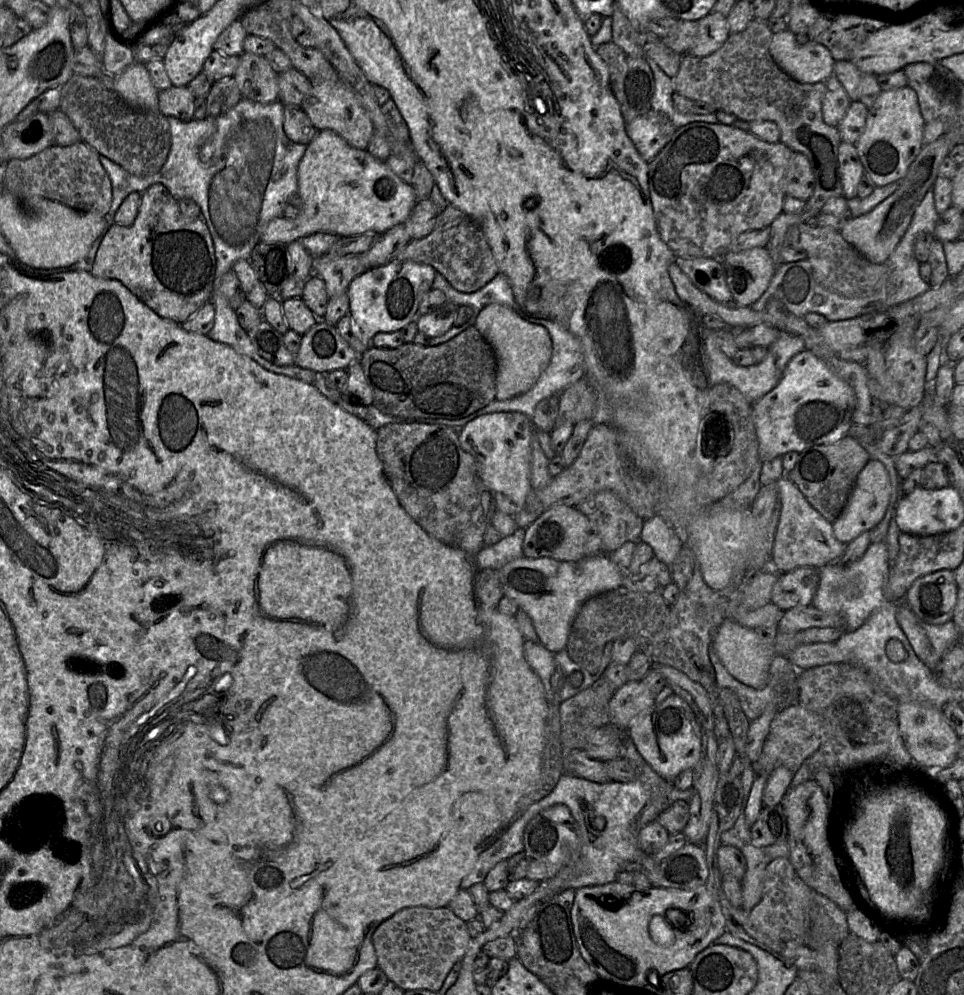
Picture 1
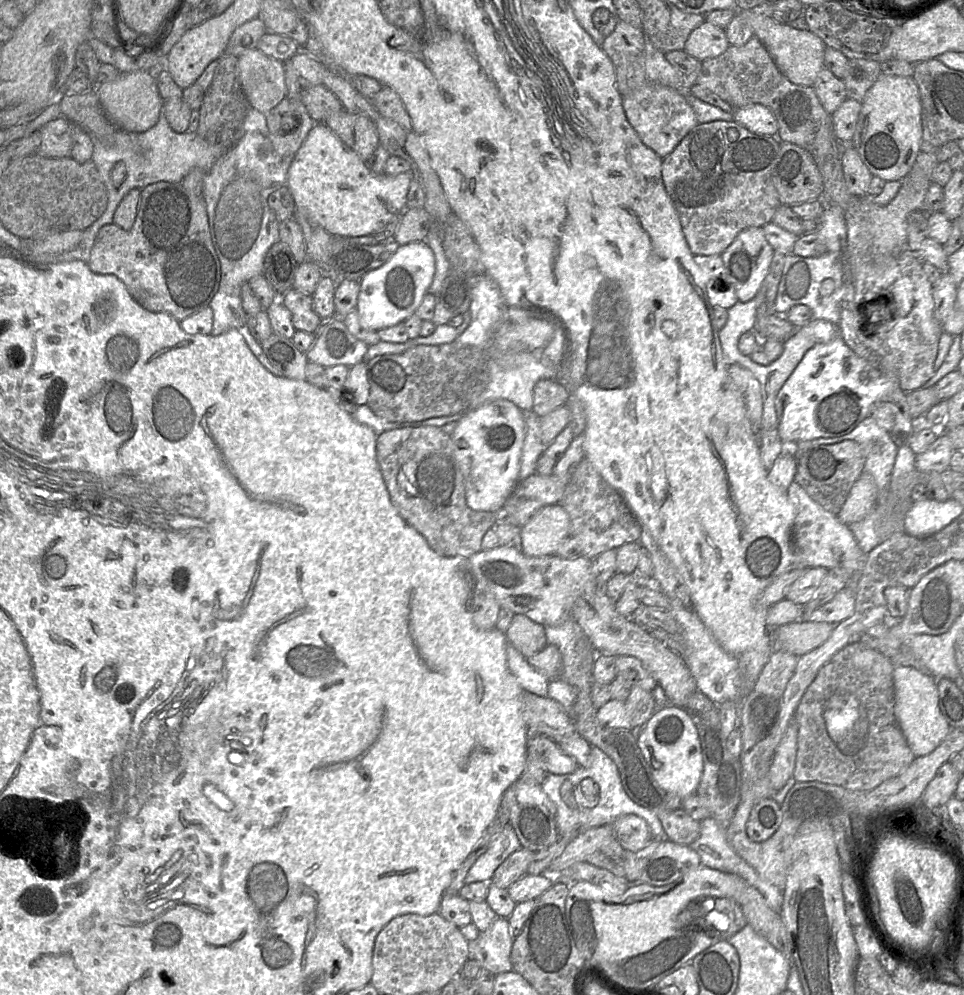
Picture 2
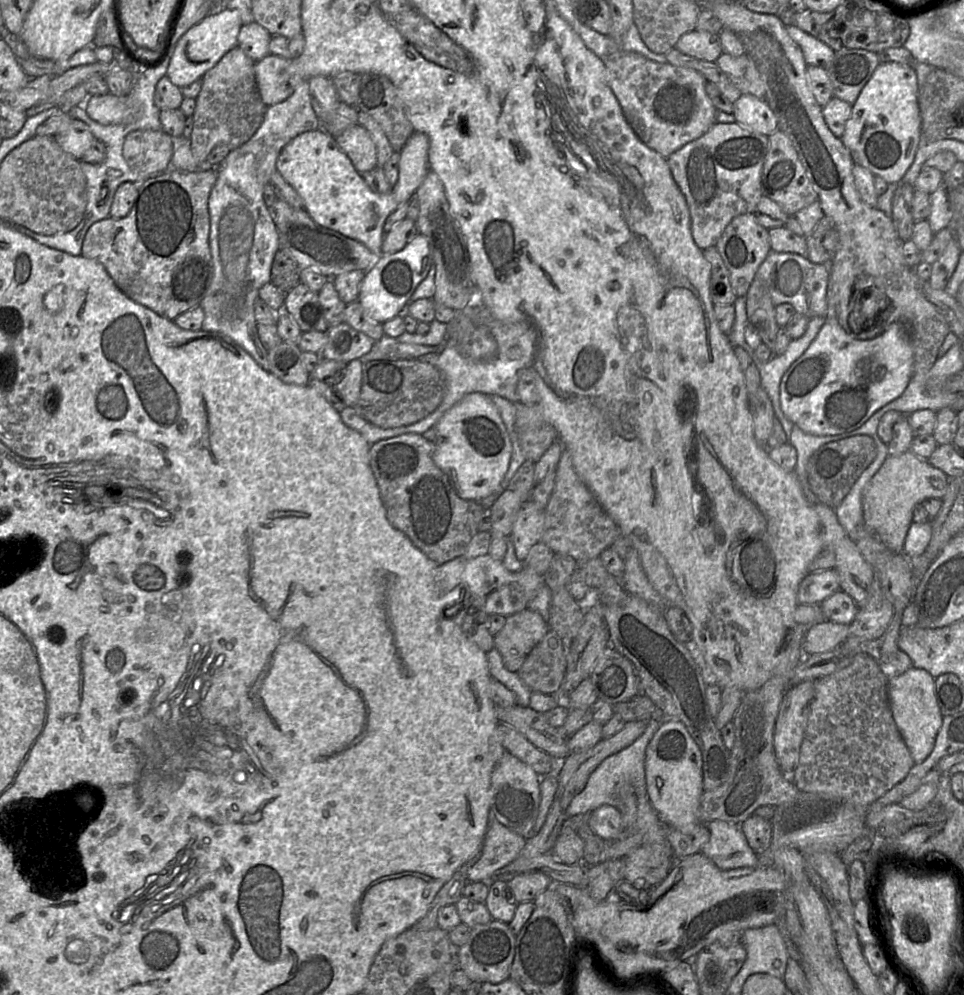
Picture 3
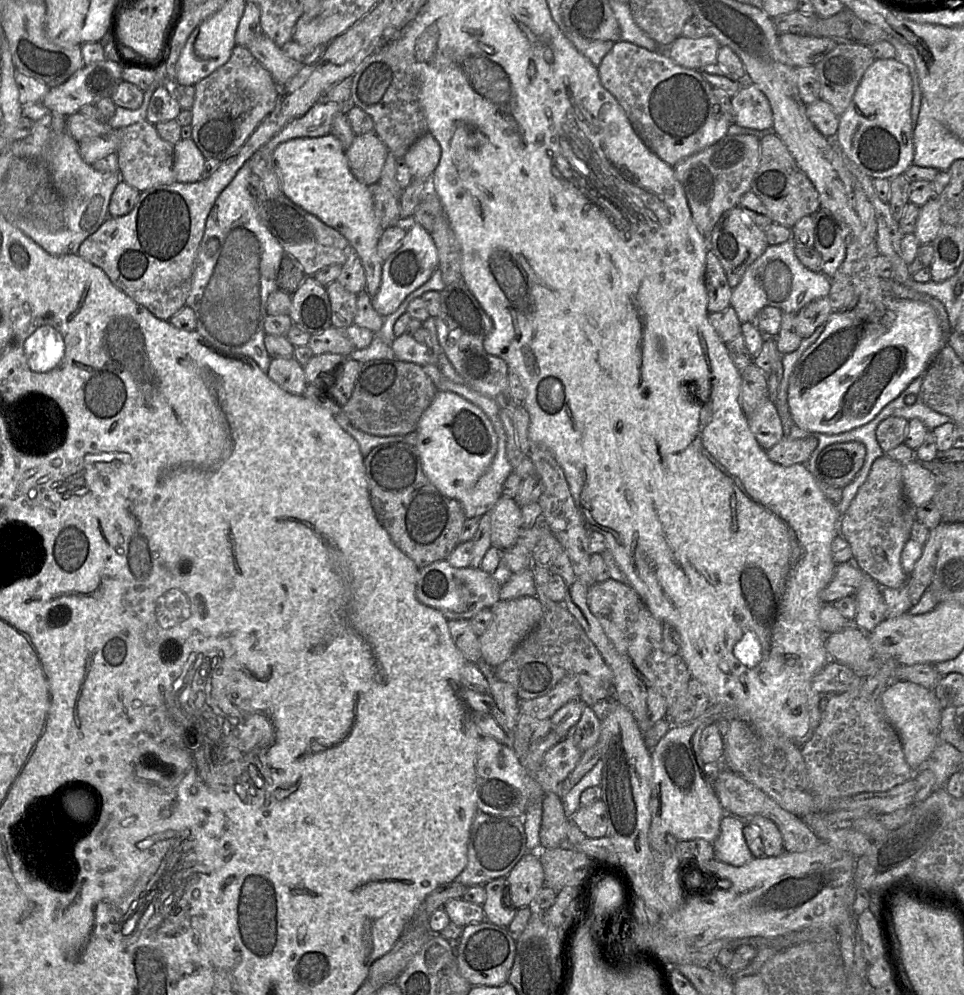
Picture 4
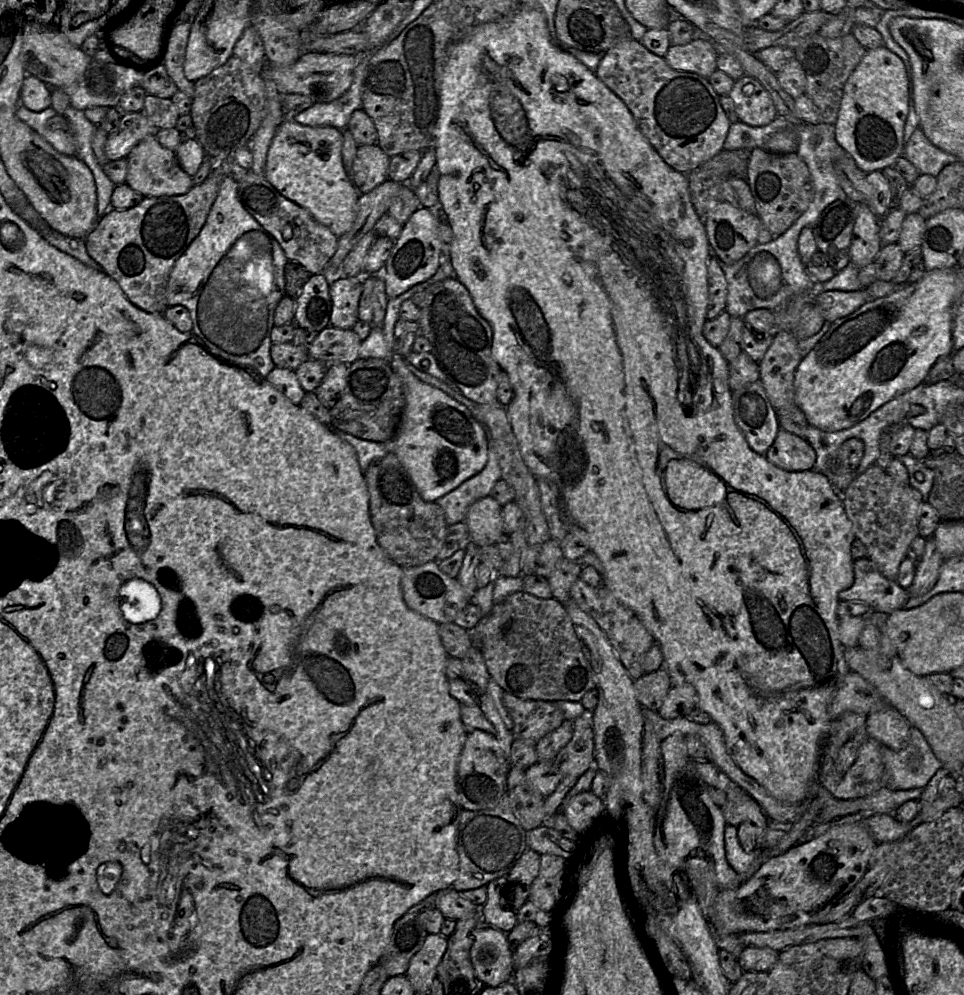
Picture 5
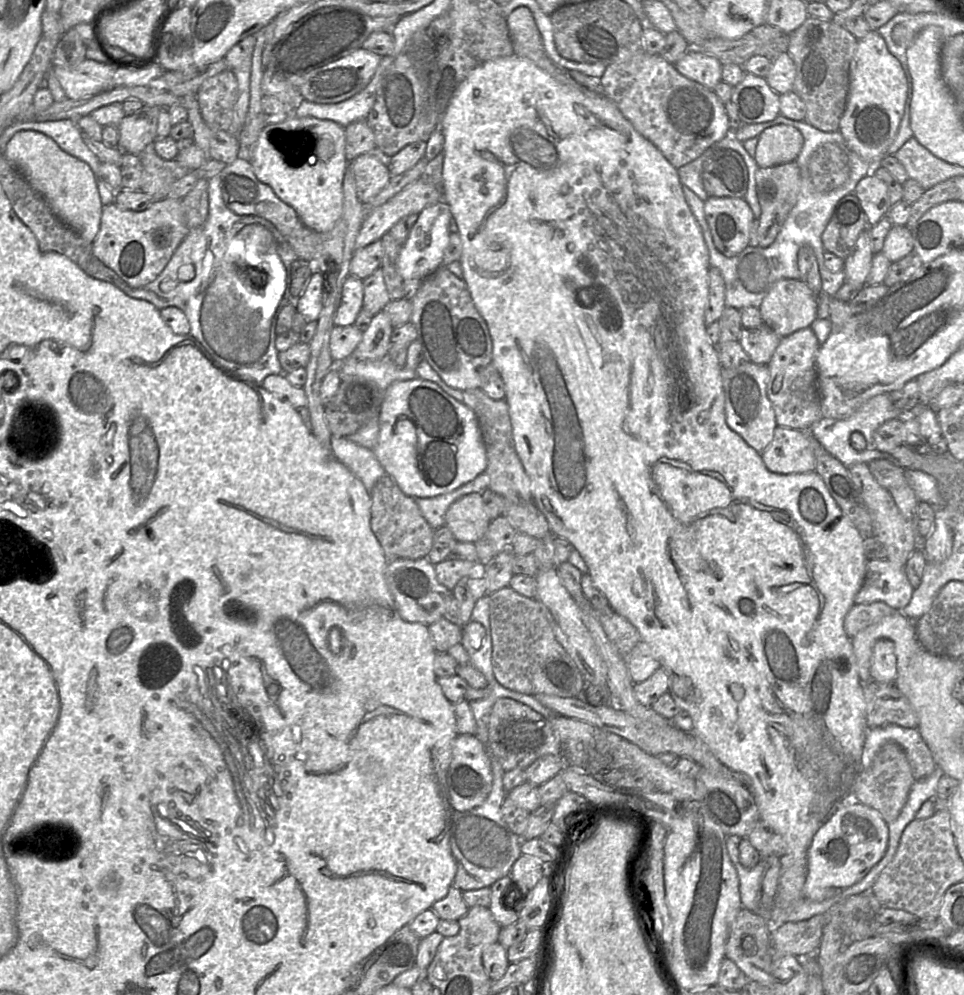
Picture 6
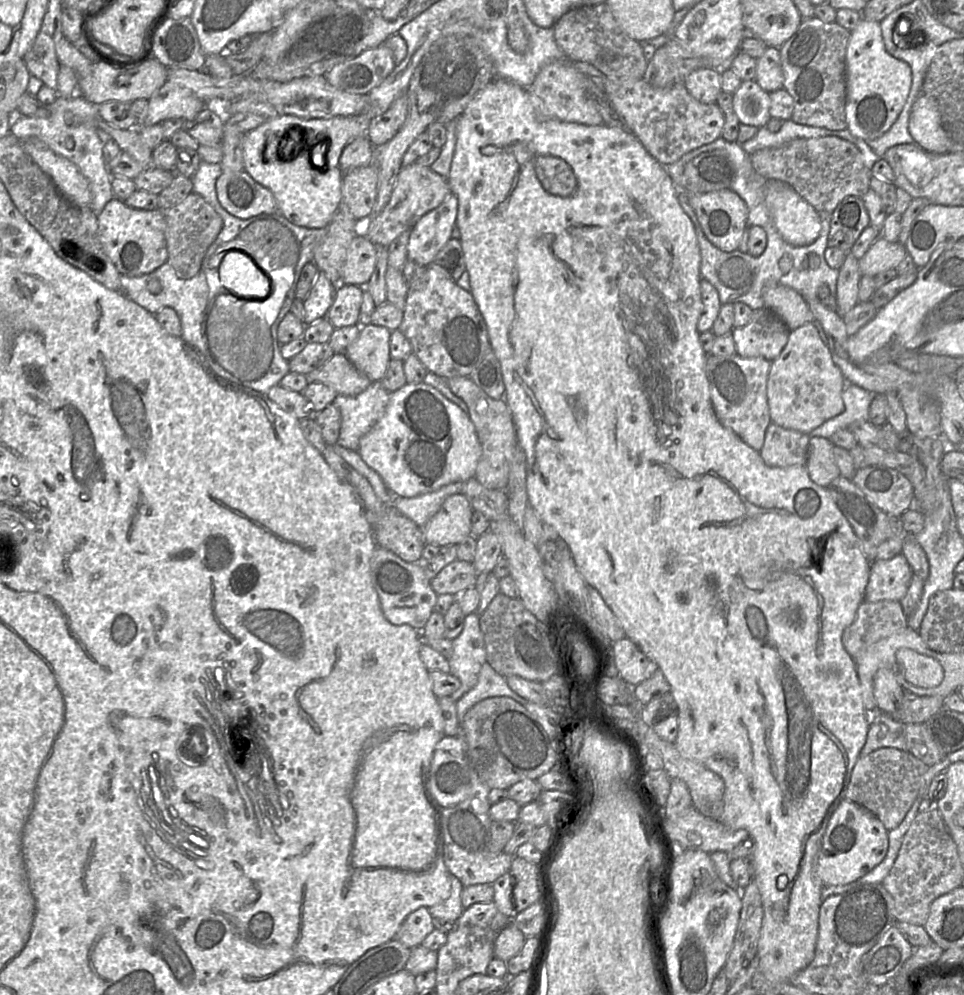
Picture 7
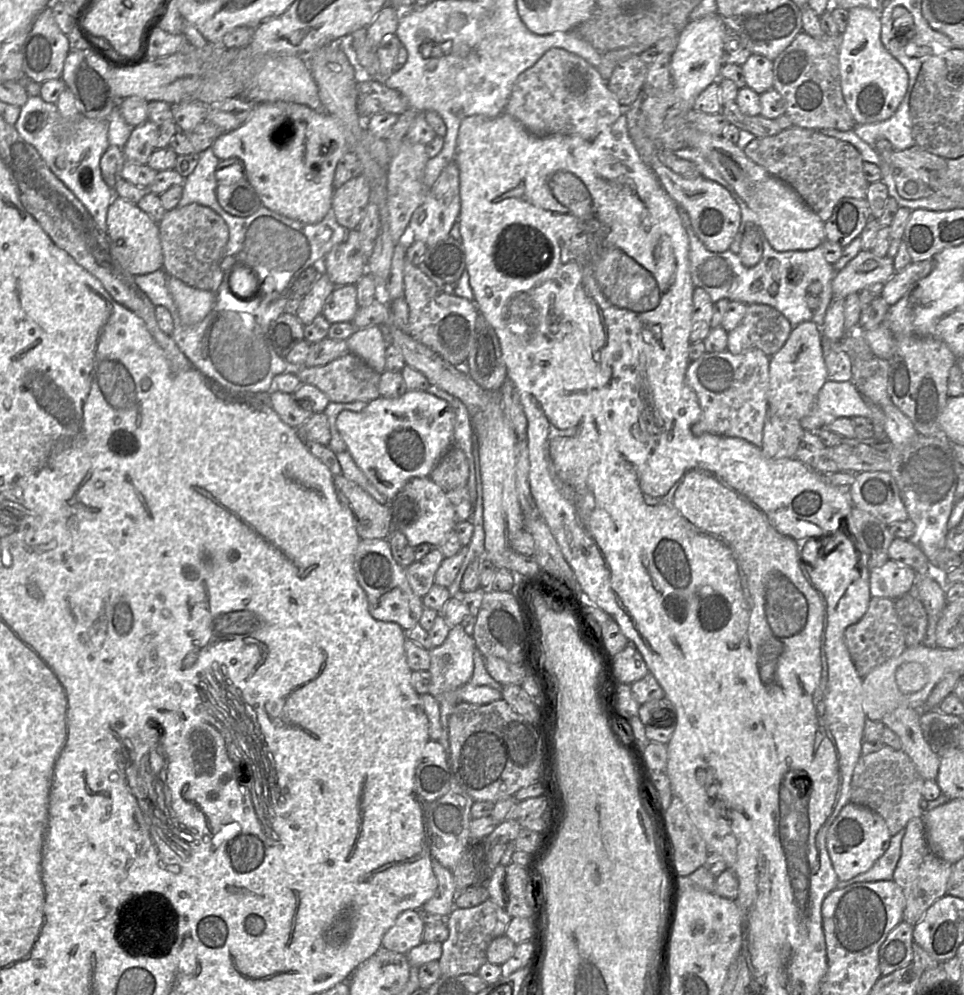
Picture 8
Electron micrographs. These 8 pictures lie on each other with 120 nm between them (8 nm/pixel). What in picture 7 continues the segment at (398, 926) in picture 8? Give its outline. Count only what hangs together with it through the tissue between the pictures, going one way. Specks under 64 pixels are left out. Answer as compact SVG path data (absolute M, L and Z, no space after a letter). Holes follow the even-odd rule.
M420 907L403 920L394 938L405 946L413 948L419 946L433 929L428 907Z

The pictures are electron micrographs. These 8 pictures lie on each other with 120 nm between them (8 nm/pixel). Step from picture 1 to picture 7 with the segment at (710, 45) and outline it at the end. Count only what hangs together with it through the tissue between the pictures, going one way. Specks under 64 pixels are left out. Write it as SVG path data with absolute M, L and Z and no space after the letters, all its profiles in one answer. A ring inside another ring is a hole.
M704 67L691 72L684 84L688 92L698 101L710 104L716 103L721 88L721 74L719 70Z

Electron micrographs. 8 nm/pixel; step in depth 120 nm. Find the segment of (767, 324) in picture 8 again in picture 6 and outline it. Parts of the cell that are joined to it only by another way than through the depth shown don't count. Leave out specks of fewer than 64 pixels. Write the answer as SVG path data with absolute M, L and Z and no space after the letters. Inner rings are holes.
M766 324L756 328L743 327L739 338L751 362L759 365L768 365L780 341L781 337Z

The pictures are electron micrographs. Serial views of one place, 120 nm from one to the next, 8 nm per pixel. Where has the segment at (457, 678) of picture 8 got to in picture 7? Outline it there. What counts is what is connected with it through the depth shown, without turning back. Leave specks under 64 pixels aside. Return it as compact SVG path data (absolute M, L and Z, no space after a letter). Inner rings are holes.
M476 612L465 616L462 631L452 640L452 655L447 660L449 673L456 676L461 683L460 687L450 695L455 701L476 685L480 669L487 662L479 619L480 616Z

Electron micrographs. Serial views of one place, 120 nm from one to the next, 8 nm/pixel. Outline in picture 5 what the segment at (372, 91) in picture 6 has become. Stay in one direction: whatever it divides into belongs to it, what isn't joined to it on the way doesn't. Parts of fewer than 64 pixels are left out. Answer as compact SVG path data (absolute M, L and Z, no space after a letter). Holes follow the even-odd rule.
M365 60L361 61L359 65L356 67L354 71L353 82L349 87L349 89L342 96L340 96L339 98L331 102L314 103L311 107L301 111L300 113L296 114L294 117L287 117L287 118L293 118L295 122L306 126L331 126L341 130L346 129L352 113L357 109L363 108L362 98L361 98L361 86L362 86L364 76L365 76Z

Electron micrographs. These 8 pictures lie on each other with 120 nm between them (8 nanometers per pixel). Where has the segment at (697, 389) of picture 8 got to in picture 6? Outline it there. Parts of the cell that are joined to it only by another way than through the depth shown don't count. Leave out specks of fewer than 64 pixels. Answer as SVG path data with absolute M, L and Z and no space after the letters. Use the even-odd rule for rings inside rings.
M750 361L736 368L722 368L721 376L727 425L761 455L772 441L777 427L775 412L767 396L769 379L767 365L759 365Z

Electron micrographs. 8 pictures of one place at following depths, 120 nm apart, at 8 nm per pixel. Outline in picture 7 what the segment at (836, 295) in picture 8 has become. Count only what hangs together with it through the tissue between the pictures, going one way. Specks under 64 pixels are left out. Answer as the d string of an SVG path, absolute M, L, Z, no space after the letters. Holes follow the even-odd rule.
M880 236L859 259L860 273L862 276L875 277L881 272L896 268L907 254L905 245L889 242Z

